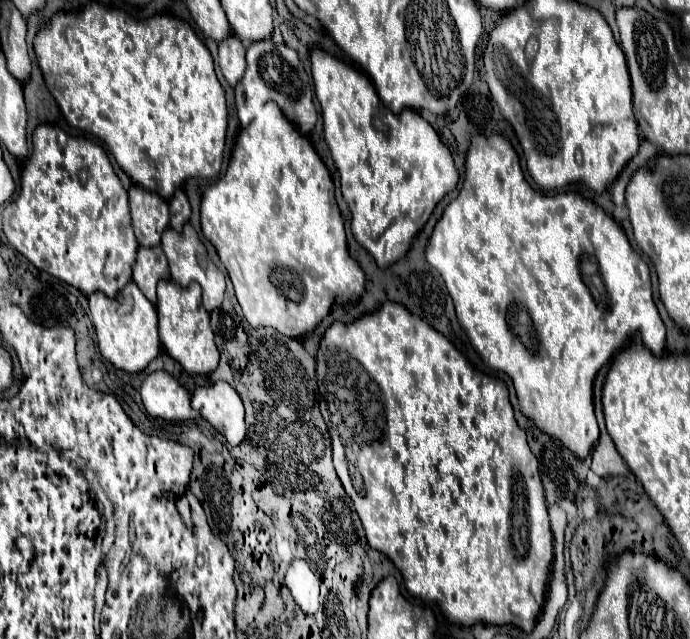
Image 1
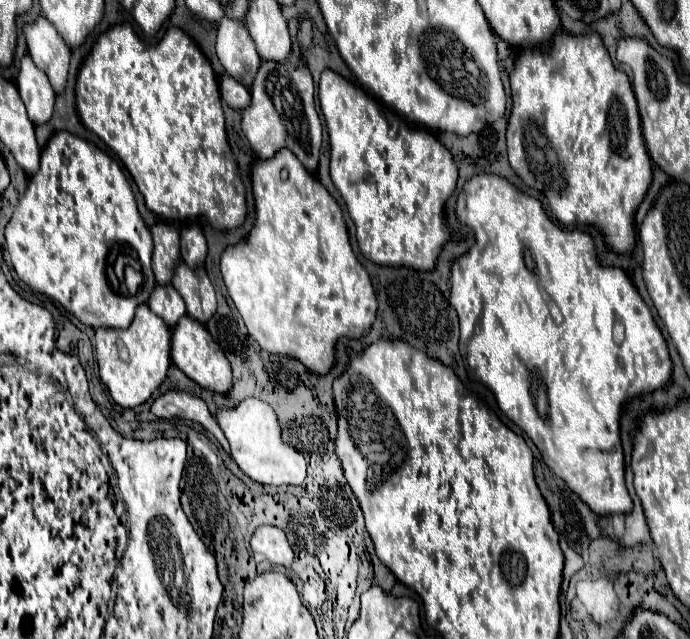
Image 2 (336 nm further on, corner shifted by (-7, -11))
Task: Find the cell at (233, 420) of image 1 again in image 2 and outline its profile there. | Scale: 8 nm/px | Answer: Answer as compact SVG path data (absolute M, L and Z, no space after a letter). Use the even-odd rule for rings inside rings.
M246 398L236 408L222 408L218 412L218 424L224 436L228 438L232 458L248 478L272 486L288 486L304 482L306 478L304 454L282 442L280 424L270 404L258 398Z

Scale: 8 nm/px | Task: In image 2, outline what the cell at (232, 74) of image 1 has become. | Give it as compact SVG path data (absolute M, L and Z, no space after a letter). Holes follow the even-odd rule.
M228 74L220 78L220 94L222 94L222 100L236 110L244 110L250 100L250 90L244 88L240 82L232 80L232 76Z

